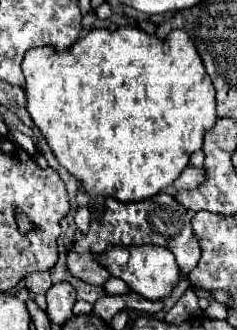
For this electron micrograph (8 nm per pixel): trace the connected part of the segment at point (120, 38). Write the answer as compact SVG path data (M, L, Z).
M123 26L119 30L107 30L107 28L93 28L89 30L83 38L79 38L75 44L71 44L69 48L57 52L55 48L47 48L47 46L39 46L33 48L25 54L23 58L23 74L25 74L25 90L27 90L27 112L31 114L33 122L37 124L37 128L43 132L43 136L47 138L47 144L51 146L53 154L57 156L59 164L65 166L75 178L79 178L85 186L85 190L89 192L91 200L97 204L97 208L101 208L99 204L103 204L103 200L107 196L117 198L121 202L135 202L135 200L145 200L155 196L161 188L171 186L179 174L185 170L189 156L197 150L203 148L203 140L205 134L213 128L215 120L217 120L217 110L215 110L215 90L211 84L211 78L207 76L201 56L197 54L195 44L191 42L191 38L187 36L187 32L183 30L171 30L169 36L165 40L159 40L155 36L149 36L147 32L143 32L137 26Z

